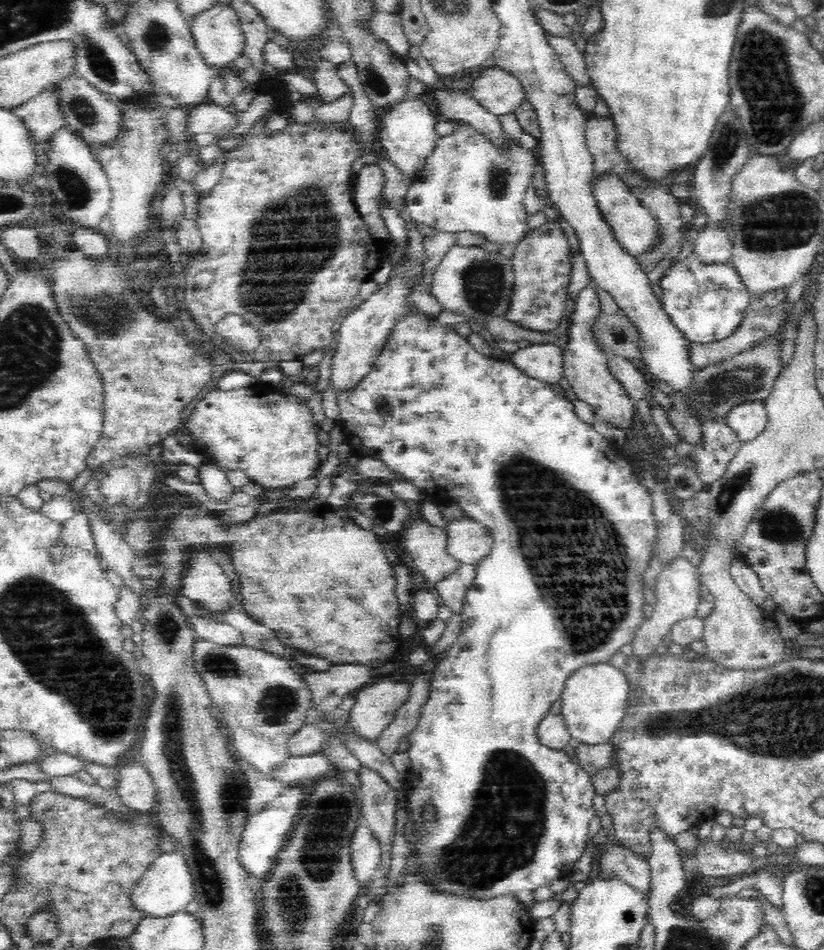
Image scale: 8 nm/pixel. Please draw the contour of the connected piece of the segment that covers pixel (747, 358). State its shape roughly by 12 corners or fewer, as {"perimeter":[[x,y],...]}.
{"perimeter":[[746,348],[701,367],[667,413],[689,450],[704,416],[722,422],[768,398],[780,348]]}

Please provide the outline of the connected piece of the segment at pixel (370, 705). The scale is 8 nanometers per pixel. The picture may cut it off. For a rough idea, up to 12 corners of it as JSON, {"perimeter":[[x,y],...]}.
{"perimeter":[[410,684],[365,686],[347,724],[375,741],[406,702]]}

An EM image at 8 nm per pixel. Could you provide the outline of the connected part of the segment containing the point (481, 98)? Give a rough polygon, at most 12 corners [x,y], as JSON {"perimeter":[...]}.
{"perimeter":[[492,64],[471,82],[496,116],[527,101],[520,80]]}

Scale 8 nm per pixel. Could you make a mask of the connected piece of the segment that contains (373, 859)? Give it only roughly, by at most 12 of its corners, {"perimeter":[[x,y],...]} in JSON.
{"perimeter":[[362,823],[353,833],[355,877],[368,886],[382,860],[382,845]]}

